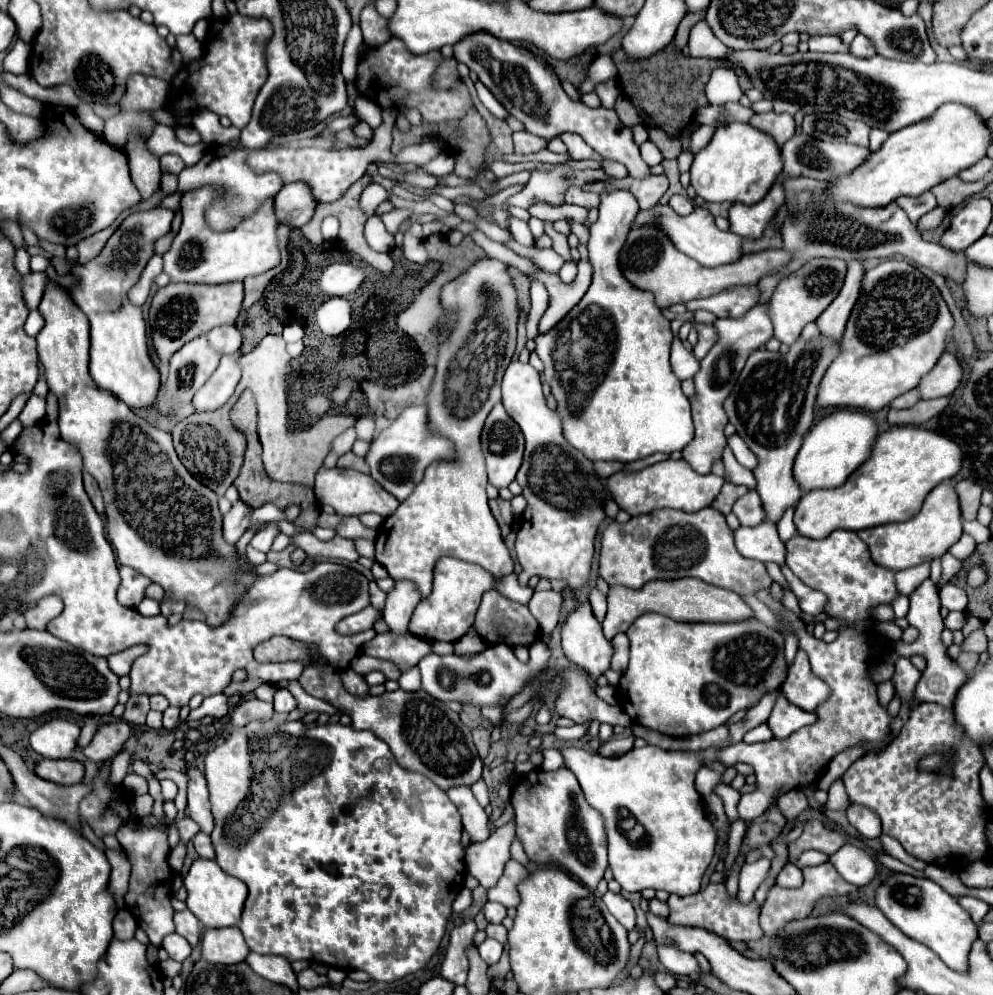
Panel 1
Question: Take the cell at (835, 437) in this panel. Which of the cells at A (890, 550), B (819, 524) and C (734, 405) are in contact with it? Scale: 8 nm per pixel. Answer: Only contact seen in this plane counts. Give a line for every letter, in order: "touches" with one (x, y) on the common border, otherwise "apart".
A: apart
B: touches (850, 475)
C: touches (795, 458)

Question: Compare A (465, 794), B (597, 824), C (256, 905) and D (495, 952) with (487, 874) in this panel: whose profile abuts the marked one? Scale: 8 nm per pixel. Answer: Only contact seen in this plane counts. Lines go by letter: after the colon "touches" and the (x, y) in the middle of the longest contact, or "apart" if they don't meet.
A: touches (481, 841)
B: touches (515, 826)
C: touches (464, 862)
D: apart

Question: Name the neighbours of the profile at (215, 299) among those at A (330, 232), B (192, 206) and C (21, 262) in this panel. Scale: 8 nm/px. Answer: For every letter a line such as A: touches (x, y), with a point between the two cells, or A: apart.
A: apart
B: touches (206, 283)
C: apart

